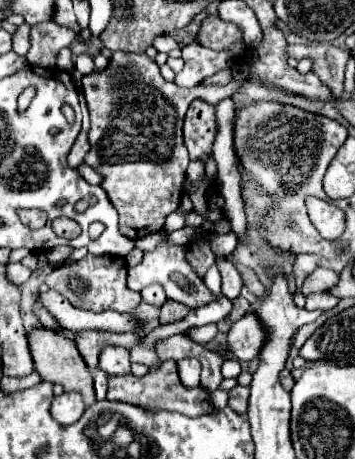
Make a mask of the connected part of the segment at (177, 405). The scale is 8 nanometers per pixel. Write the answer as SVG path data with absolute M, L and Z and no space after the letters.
M164 361L158 367L152 367L143 377L128 375L110 375L108 381L108 401L120 401L120 403L134 403L136 407L146 407L146 411L178 411L188 417L200 417L218 413L210 405L210 391L202 385L190 389L184 387L178 379L176 361Z

